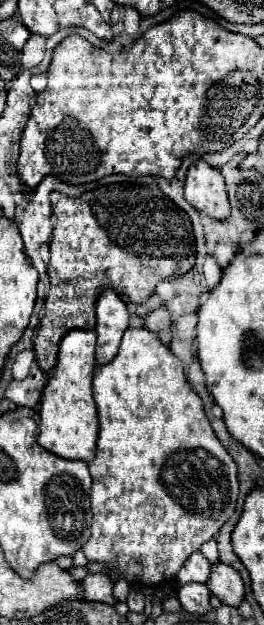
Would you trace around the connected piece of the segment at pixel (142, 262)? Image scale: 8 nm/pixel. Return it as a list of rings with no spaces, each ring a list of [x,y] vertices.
[[[115,183],[77,197],[53,191],[51,207],[55,219],[47,269],[51,289],[45,299],[45,317],[33,341],[35,359],[43,371],[55,367],[57,343],[69,329],[95,327],[95,299],[103,287],[113,289],[125,303],[143,303],[157,281],[183,275],[195,263],[191,221],[157,187]]]

